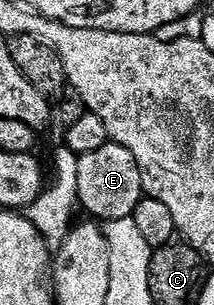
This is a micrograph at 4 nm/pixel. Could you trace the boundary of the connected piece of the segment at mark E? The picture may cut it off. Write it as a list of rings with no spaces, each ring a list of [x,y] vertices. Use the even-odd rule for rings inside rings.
[[[108,142],[104,149],[84,153],[78,156],[78,159],[77,188],[81,210],[86,210],[91,220],[101,221],[103,224],[133,216],[136,205],[140,205],[144,197],[136,157],[132,157],[132,153],[124,149],[124,145]]]

